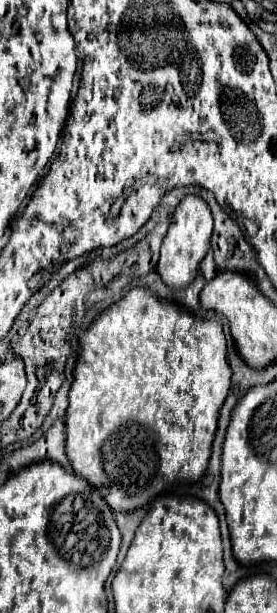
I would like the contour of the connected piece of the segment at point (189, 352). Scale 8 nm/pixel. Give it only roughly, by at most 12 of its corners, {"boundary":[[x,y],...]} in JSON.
{"boundary":[[133,288],[79,338],[67,458],[111,510],[203,476],[217,320]]}

